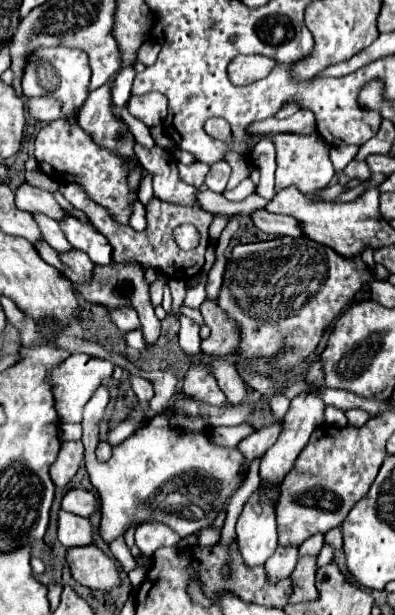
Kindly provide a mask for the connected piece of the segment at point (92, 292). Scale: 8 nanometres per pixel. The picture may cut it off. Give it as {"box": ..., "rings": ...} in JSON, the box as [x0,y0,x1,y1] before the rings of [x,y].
{"box":[80,264,160,346],"rings":[[[108,264],[108,266],[94,266],[94,278],[90,284],[82,284],[80,294],[96,304],[102,304],[110,310],[130,306],[138,312],[140,324],[142,324],[142,334],[148,346],[152,346],[158,336],[160,336],[160,320],[154,314],[154,306],[150,302],[150,284],[144,278],[144,268],[138,268],[138,264]]]}

